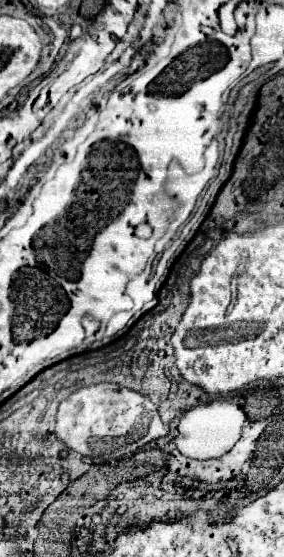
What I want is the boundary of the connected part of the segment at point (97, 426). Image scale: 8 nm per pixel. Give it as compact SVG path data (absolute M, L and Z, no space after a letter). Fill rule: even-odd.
M92 384L82 386L72 392L58 406L58 422L56 436L76 452L84 456L104 456L106 452L114 452L114 460L122 460L132 456L136 450L146 446L148 442L166 436L168 428L162 424L156 404L146 396L128 390L118 384Z

